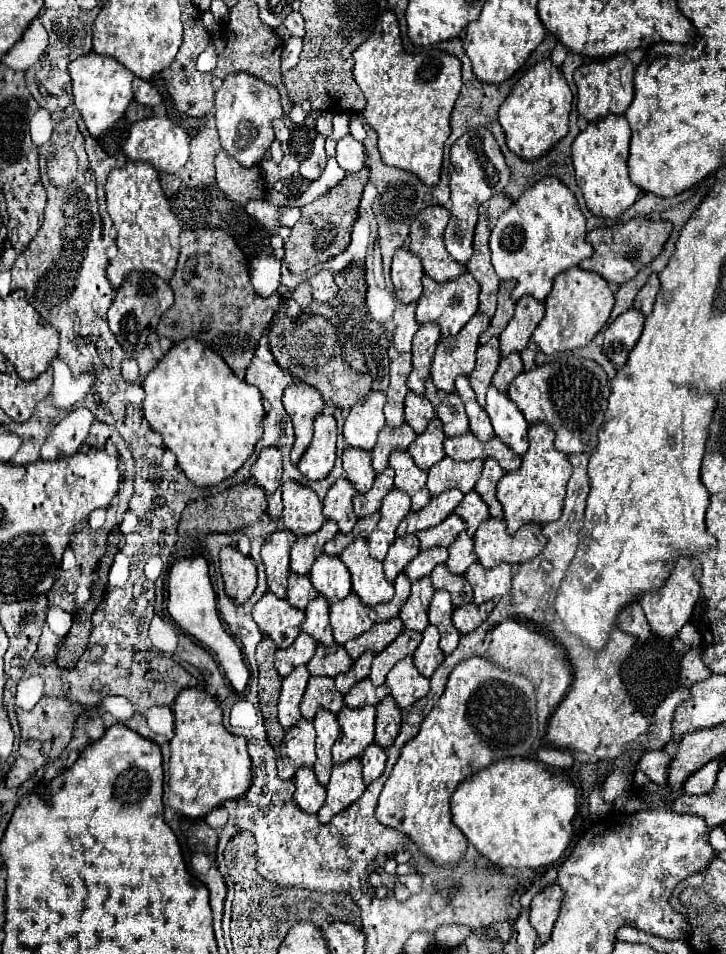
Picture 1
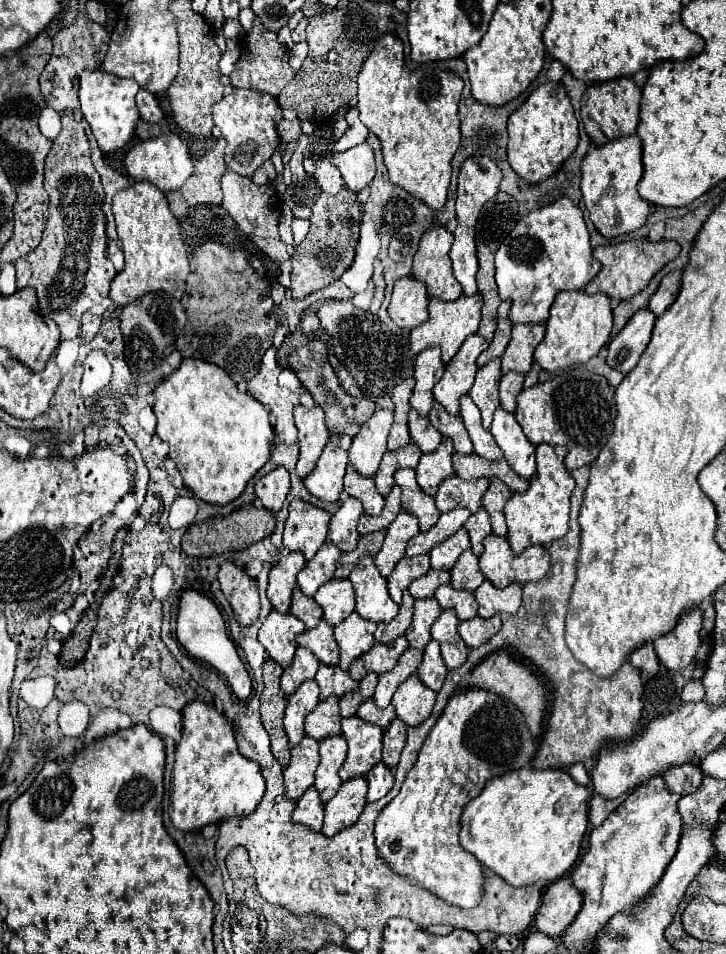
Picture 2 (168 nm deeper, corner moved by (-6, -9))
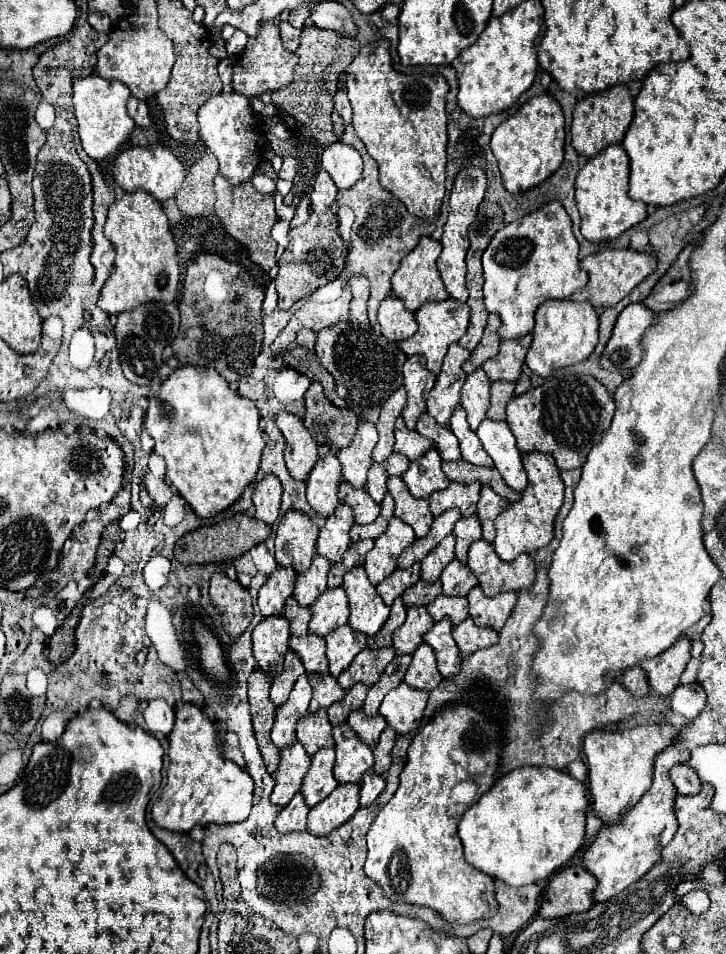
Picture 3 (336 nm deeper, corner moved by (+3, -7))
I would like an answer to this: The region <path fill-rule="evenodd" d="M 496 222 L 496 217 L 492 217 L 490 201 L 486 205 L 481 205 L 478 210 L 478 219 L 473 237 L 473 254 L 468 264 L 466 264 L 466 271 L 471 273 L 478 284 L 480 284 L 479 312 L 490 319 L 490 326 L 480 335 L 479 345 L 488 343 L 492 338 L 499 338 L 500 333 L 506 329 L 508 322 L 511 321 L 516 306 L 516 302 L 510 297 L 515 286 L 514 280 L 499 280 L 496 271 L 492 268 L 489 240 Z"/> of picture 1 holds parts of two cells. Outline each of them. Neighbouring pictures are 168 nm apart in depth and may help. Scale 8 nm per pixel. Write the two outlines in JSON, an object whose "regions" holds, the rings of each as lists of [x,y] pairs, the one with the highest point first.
{"regions":[[[[490,201],[486,205],[481,205],[473,237],[473,254],[466,264],[466,271],[480,284],[479,312],[490,320],[495,315],[499,290],[499,278],[492,268],[489,249],[490,234],[496,222],[496,217],[492,217]]],[[[499,280],[497,294],[497,308],[494,317],[490,320],[490,326],[480,335],[479,345],[484,345],[492,338],[499,338],[500,333],[506,329],[515,312],[516,302],[511,299],[510,294],[514,289],[514,280]]]]}

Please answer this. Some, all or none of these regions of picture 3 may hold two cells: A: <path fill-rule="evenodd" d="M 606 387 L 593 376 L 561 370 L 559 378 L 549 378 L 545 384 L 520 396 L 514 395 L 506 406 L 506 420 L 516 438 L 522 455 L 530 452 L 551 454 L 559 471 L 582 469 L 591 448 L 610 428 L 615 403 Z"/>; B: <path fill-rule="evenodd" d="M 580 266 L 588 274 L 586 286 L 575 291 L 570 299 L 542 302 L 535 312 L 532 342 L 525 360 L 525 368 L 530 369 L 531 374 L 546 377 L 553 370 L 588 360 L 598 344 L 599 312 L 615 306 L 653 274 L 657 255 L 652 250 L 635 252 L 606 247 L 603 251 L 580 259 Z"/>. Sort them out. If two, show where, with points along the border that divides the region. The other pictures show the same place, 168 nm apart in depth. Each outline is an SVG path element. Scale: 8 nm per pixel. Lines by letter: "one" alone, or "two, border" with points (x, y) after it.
A: one
B: two, border (569, 299), (588, 301), (598, 312)

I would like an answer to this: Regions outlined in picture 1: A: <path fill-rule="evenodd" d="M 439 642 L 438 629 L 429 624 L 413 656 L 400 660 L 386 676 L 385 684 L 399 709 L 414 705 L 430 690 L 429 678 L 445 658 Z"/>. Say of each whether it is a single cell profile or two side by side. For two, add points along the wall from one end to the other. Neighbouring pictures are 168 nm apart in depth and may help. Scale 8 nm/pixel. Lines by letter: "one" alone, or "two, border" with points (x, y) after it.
A: two, border (412, 657), (415, 668), (428, 678)

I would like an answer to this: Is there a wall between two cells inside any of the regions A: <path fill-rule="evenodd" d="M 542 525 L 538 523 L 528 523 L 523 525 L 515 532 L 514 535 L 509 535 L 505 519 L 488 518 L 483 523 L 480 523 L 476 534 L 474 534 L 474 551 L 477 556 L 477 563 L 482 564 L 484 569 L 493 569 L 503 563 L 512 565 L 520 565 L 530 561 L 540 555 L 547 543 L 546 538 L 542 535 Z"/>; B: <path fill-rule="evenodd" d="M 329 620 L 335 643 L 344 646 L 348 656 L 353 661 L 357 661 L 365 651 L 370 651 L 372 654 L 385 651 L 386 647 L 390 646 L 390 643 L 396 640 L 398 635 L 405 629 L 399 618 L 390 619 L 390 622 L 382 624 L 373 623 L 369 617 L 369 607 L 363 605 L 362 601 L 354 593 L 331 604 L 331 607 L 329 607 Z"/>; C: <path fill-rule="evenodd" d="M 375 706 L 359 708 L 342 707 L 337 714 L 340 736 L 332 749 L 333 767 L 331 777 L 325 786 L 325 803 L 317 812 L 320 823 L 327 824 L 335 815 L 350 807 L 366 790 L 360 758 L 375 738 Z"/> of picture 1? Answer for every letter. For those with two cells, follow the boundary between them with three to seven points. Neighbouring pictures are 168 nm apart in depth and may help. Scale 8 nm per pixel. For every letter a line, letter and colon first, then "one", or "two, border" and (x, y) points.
A: one
B: two, border (373, 623), (368, 630), (362, 632), (357, 637), (347, 640), (342, 645)
C: two, border (359, 758), (355, 757), (345, 762), (333, 764)

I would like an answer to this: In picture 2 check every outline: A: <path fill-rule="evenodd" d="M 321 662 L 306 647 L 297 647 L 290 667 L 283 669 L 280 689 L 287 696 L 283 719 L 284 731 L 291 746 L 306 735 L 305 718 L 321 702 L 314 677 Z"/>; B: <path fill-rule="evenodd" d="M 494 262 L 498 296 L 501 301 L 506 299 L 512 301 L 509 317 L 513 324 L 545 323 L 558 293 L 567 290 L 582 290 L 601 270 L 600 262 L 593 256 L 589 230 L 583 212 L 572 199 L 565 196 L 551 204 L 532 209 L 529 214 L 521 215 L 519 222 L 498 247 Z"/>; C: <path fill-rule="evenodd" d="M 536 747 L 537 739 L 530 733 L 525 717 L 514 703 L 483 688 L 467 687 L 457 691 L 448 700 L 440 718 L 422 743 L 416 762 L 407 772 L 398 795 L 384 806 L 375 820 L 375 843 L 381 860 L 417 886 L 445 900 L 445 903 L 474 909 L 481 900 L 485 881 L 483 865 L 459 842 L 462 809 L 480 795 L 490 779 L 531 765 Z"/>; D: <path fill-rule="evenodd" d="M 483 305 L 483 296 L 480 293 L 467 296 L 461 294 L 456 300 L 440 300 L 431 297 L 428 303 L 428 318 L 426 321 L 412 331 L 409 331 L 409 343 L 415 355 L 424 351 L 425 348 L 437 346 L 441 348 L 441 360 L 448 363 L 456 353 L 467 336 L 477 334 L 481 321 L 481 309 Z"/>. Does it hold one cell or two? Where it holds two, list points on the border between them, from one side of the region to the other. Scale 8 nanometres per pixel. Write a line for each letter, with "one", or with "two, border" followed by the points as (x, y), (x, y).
A: two, border (312, 679), (306, 679), (287, 696)
B: one
C: one
D: one

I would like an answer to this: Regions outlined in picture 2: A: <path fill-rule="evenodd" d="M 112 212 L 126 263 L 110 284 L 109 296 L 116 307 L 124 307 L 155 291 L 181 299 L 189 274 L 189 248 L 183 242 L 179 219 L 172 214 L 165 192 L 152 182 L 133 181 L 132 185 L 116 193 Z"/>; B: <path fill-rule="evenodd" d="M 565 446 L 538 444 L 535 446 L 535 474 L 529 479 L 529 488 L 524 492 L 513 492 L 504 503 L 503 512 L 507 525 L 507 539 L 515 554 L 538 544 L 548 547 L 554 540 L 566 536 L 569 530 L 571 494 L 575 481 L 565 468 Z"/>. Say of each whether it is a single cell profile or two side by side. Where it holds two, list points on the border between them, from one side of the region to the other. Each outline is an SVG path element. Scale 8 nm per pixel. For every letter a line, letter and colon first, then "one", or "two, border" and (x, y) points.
A: one
B: one

